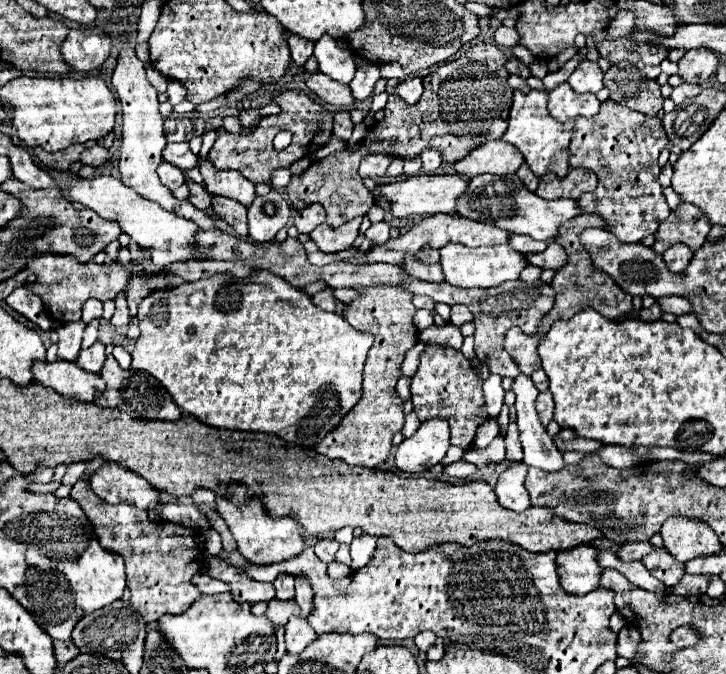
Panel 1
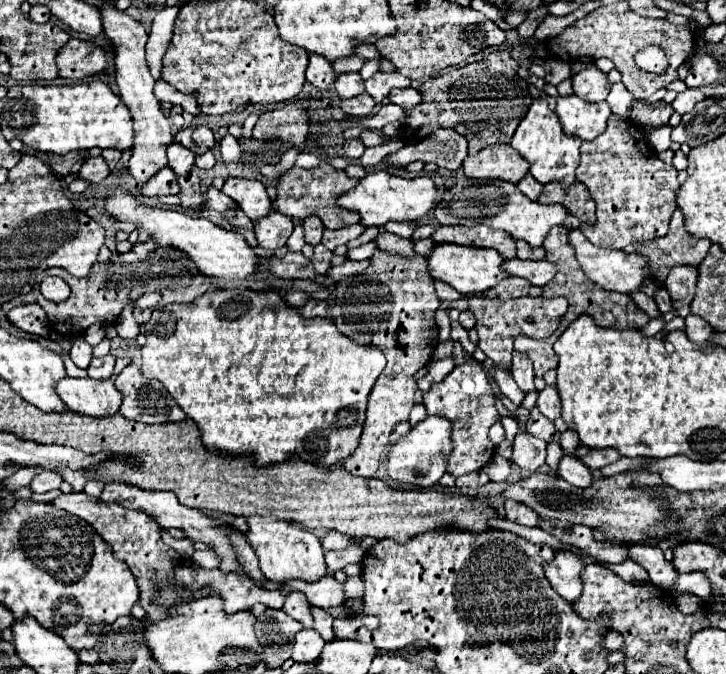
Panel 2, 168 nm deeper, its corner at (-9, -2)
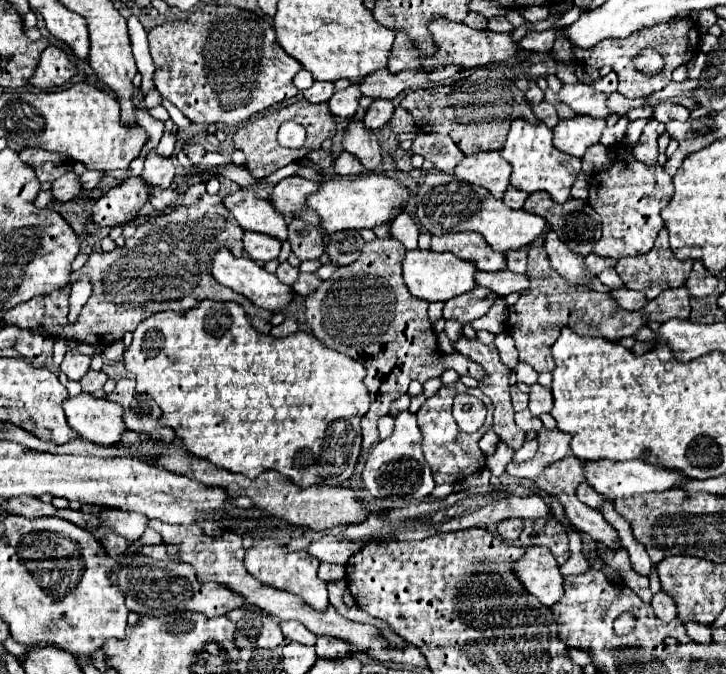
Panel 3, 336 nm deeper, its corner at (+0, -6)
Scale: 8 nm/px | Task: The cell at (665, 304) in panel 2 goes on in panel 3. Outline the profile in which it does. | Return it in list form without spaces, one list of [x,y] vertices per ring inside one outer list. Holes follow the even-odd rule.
[[[627,288],[611,290],[609,296],[611,296],[613,300],[617,300],[619,306],[625,308],[625,310],[639,310],[639,308],[643,308],[643,306],[647,304],[647,300],[645,300],[641,294],[635,294],[633,290],[627,290]]]

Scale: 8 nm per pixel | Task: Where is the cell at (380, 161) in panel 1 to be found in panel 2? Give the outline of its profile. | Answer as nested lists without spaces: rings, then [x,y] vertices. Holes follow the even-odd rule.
[[[436,130],[432,136],[420,140],[418,144],[406,144],[398,152],[390,152],[384,156],[386,166],[404,168],[410,162],[434,162],[438,168],[458,170],[468,156],[466,152],[466,138],[454,130]]]

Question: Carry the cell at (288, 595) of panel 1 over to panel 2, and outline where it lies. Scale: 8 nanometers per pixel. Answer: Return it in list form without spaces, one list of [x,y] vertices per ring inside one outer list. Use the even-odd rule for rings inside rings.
[[[290,592],[286,596],[284,608],[282,608],[288,616],[296,618],[302,622],[304,628],[312,628],[312,614],[310,614],[310,602],[306,598],[304,592]]]

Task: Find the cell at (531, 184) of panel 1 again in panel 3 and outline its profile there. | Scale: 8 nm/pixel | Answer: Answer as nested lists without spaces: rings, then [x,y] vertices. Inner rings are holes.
[[[509,186],[507,192],[505,192],[505,196],[503,196],[503,202],[505,202],[509,208],[513,208],[513,210],[523,208],[523,202],[525,202],[525,200],[527,200],[527,194],[521,192],[521,190],[515,190],[513,186]]]

